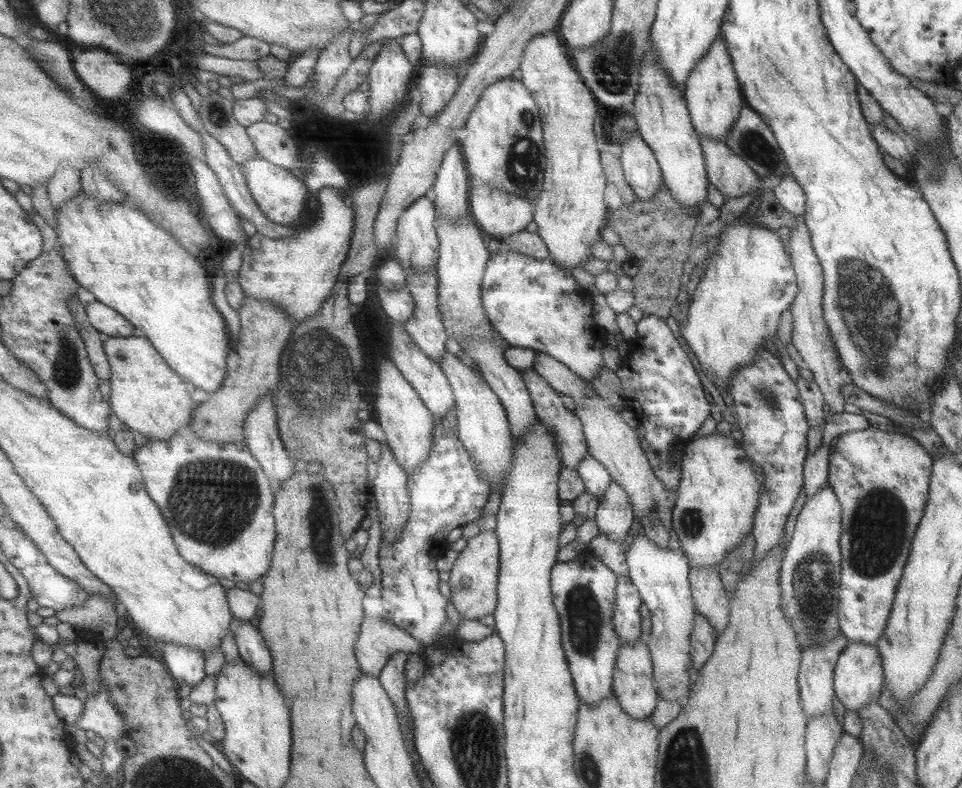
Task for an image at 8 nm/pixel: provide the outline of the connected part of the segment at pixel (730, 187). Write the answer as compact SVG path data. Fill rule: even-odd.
M699 136L708 182L721 193L724 200L753 195L761 189L762 181L747 163L724 142Z

